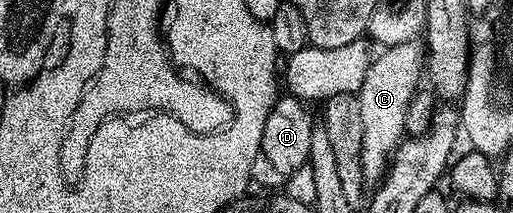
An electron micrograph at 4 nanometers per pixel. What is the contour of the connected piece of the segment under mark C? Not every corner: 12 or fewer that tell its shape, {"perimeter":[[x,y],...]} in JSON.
{"perimeter":[[411,41],[373,56],[357,96],[362,172],[385,176],[407,134],[405,118],[424,47]]}

